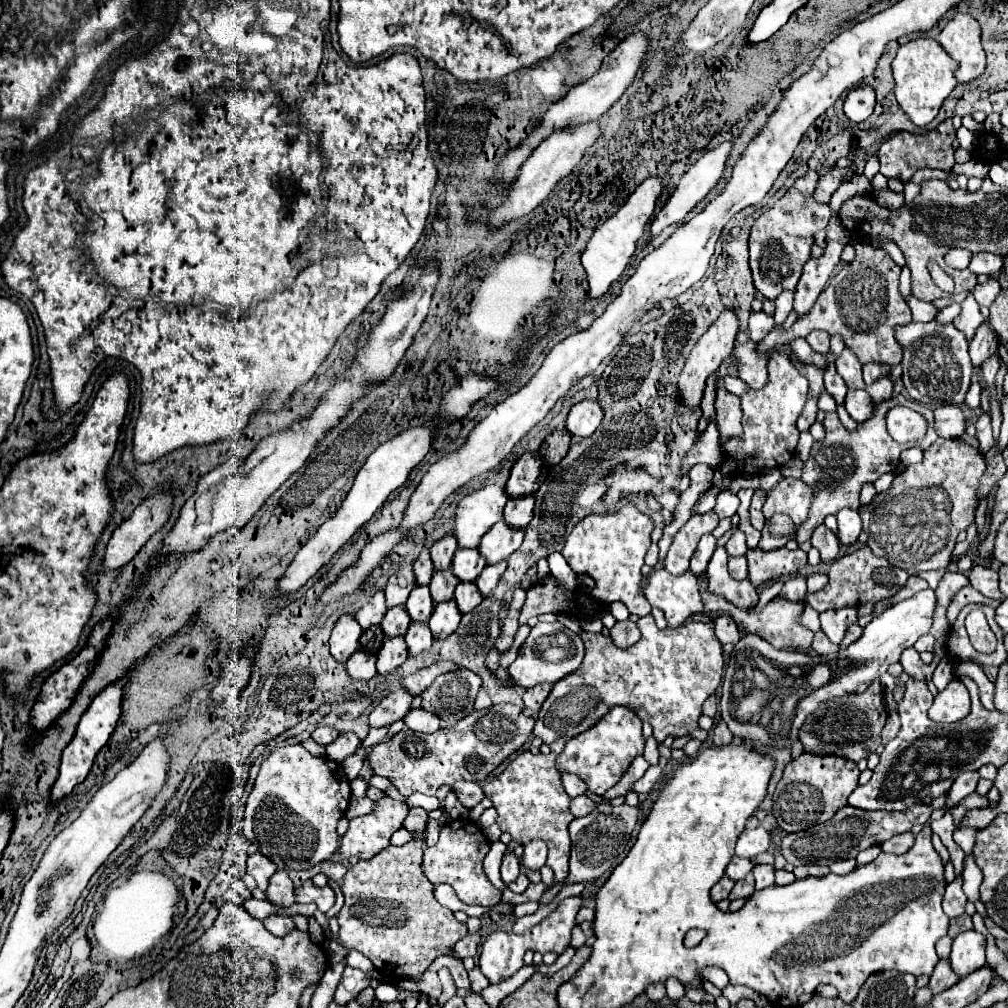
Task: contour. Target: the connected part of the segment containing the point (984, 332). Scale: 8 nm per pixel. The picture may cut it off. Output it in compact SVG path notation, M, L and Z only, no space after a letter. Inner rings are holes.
M984 321L980 325L980 329L976 331L974 339L970 341L970 359L972 359L972 365L978 369L996 351L998 351L998 339L996 339L994 331L988 327L988 321Z

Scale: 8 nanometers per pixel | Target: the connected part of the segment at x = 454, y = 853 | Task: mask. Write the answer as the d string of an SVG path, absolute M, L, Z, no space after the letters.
M458 819L450 821L440 829L440 839L434 847L424 849L422 871L434 883L448 883L456 891L458 899L468 905L482 905L492 907L502 899L502 891L496 889L484 873L482 861L490 849L490 841L482 833L480 825L472 819Z

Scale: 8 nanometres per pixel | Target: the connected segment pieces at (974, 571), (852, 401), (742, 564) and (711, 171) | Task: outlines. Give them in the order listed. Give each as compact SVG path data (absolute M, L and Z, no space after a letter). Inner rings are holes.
M976 565L970 569L968 579L970 579L970 585L974 589L978 589L984 597L1002 599L1000 589L998 589L998 573L994 569L984 567L984 565Z
M862 389L862 391L848 391L844 407L850 413L850 417L860 423L872 415L874 403L872 403L872 397Z
M742 555L742 557L730 557L730 559L728 559L728 571L730 571L730 575L732 575L734 579L738 579L738 581L746 579L746 577L748 577L746 557L744 557L744 555Z
M726 141L726 143L718 145L718 147L712 149L712 151L706 151L706 153L688 169L688 173L682 175L680 183L678 183L676 189L670 193L666 205L662 207L662 211L654 217L654 221L652 221L652 225L650 225L650 235L652 235L652 237L656 237L666 225L680 223L680 221L694 209L694 205L698 205L698 203L720 183L720 179L726 175L726 161L728 161L732 149L734 149L734 141Z

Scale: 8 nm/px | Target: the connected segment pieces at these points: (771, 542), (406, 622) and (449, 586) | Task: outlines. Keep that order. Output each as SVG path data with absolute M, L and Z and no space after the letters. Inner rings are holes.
M764 525L764 529L762 529L762 537L760 537L758 547L760 547L762 551L774 551L774 549L784 547L784 545L786 545L786 541L788 541L788 539L774 539L774 537L770 535L770 531L768 531L768 525Z
M392 607L386 611L380 627L386 637L404 635L404 631L408 631L408 627L410 627L410 617L404 607Z
M450 569L434 573L434 577L430 581L430 593L432 593L434 603L444 603L444 601L452 599L452 591L456 589L456 583L458 583L458 579L454 579L452 575L454 573Z

